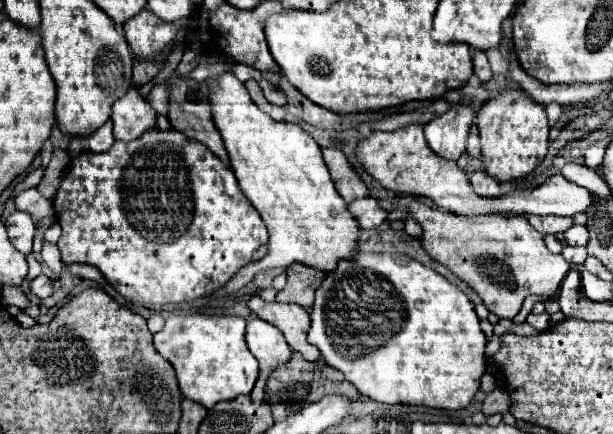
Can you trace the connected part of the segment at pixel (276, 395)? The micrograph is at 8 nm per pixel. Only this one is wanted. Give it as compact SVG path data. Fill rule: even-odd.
M294 352L294 358L284 364L284 366L278 366L270 378L268 378L268 386L266 386L266 398L268 398L268 404L284 404L288 408L294 408L298 404L310 404L310 402L316 402L320 400L322 396L328 396L328 394L344 394L348 396L350 400L360 400L360 392L356 390L356 386L352 386L344 374L340 374L340 370L334 370L334 368L328 368L324 362L308 362L304 360L298 352Z

